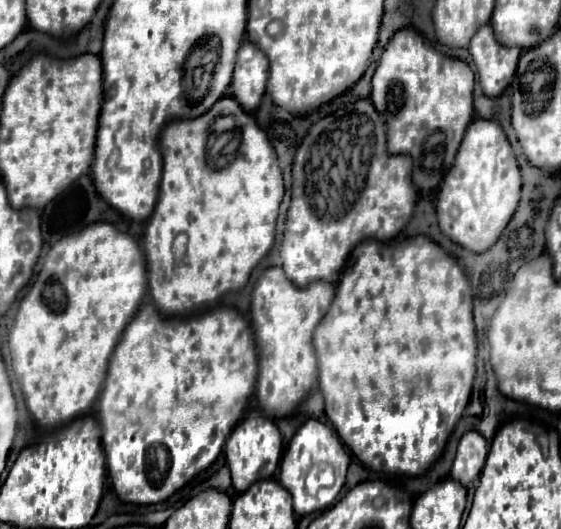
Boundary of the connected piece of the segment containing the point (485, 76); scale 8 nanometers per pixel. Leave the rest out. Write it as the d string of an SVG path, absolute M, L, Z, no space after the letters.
M491 24L481 26L469 42L469 52L479 72L481 88L487 96L499 96L517 70L517 60L523 50L519 46L499 46Z

